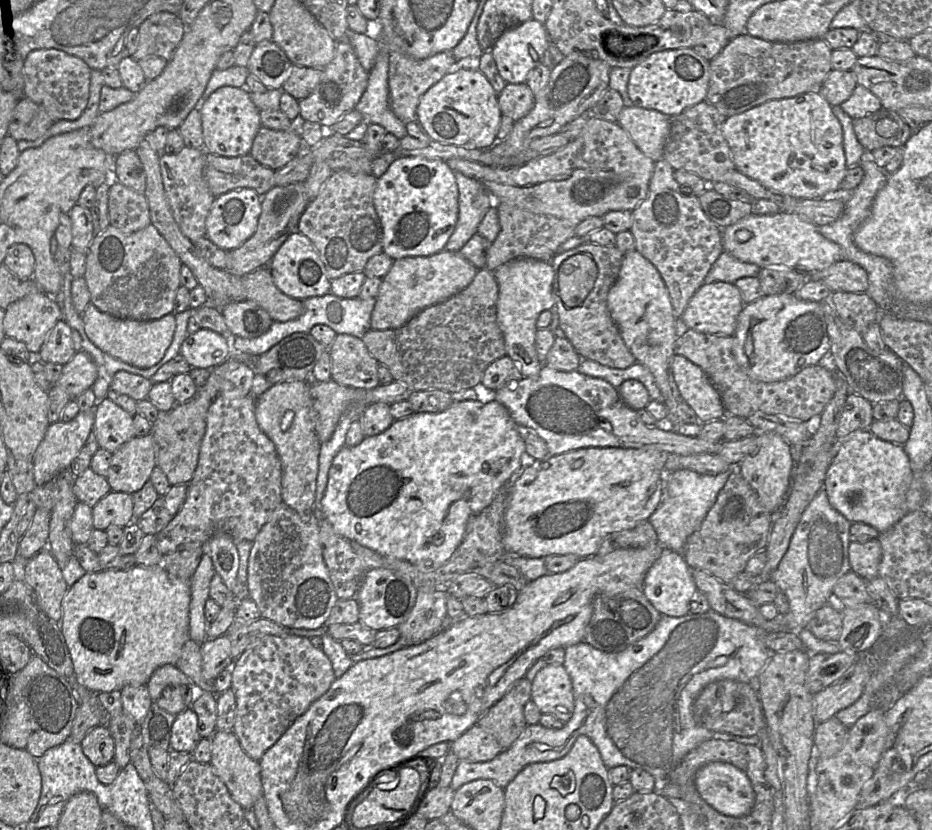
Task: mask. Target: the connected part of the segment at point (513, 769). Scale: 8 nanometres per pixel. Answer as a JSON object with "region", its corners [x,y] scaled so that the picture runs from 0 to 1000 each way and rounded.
{"region":[[[761,735],[756,739],[742,740],[738,739],[735,742],[731,743],[721,743],[710,741],[708,747],[702,758],[694,764],[689,770],[685,771],[680,776],[674,778],[672,782],[664,786],[648,786],[643,782],[637,781],[633,776],[623,772],[619,776],[608,778],[605,782],[605,798],[604,802],[608,808],[615,829],[615,840],[616,840],[616,857],[613,865],[605,871],[604,876],[601,878],[592,878],[582,875],[580,872],[565,873],[559,886],[550,894],[550,896],[544,902],[540,902],[531,913],[520,918],[502,918],[499,916],[492,916],[490,925],[486,933],[483,948],[489,953],[497,945],[502,943],[512,939],[525,939],[531,942],[531,945],[540,951],[549,941],[553,935],[565,922],[576,918],[589,918],[605,912],[614,901],[616,894],[621,887],[631,888],[634,894],[641,900],[644,911],[646,913],[649,923],[658,925],[661,923],[673,923],[675,927],[689,927],[697,931],[705,941],[706,946],[715,943],[717,941],[717,934],[720,929],[730,919],[730,917],[737,910],[742,902],[748,900],[753,894],[761,892],[763,889],[778,889],[779,892],[785,892],[793,894],[794,896],[799,898],[809,898],[817,901],[817,888],[814,886],[809,886],[806,888],[795,888],[788,886],[767,886],[764,881],[751,875],[745,866],[742,861],[742,849],[754,831],[760,824],[771,820],[771,819],[789,819],[800,823],[808,823],[811,819],[814,811],[822,802],[823,798],[826,794],[827,784],[822,780],[819,773],[820,763],[834,763],[834,761],[822,761],[821,759],[795,749],[791,746],[785,746],[778,743],[769,737]]]}

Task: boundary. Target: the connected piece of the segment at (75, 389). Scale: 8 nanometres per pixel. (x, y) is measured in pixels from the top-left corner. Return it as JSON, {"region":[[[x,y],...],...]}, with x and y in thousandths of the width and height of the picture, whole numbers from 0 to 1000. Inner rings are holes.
{"region":[[[87,422],[68,440],[65,453],[58,463],[65,466],[77,481],[82,481],[87,473],[99,467],[103,455],[103,439]]]}

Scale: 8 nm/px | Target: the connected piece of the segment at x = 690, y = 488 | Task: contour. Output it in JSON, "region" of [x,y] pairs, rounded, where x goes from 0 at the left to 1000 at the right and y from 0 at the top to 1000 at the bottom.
{"region":[[[790,563],[769,572],[755,572],[738,565],[730,565],[712,571],[709,604],[695,624],[703,637],[706,653],[712,659],[732,666],[737,648],[752,633],[762,612],[766,608],[771,592]]]}

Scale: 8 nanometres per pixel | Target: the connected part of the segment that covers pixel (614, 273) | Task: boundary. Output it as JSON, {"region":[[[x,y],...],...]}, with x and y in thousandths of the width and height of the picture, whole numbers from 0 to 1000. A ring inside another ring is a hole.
{"region":[[[628,289],[617,299],[597,305],[590,313],[594,325],[593,355],[602,404],[613,412],[617,423],[624,433],[636,434],[646,440],[663,445],[674,443],[682,436],[679,427],[671,416],[651,370],[652,352],[663,334],[668,310],[670,306],[661,296],[646,296]],[[621,305],[631,306],[636,311],[641,319],[642,330],[635,348],[628,360],[621,367],[609,371],[604,366],[603,359],[599,355],[597,330],[599,331],[600,322],[604,314]]]}

